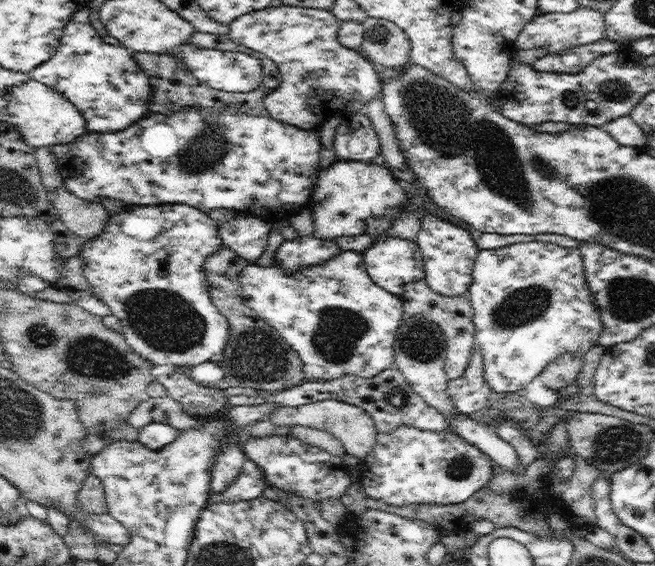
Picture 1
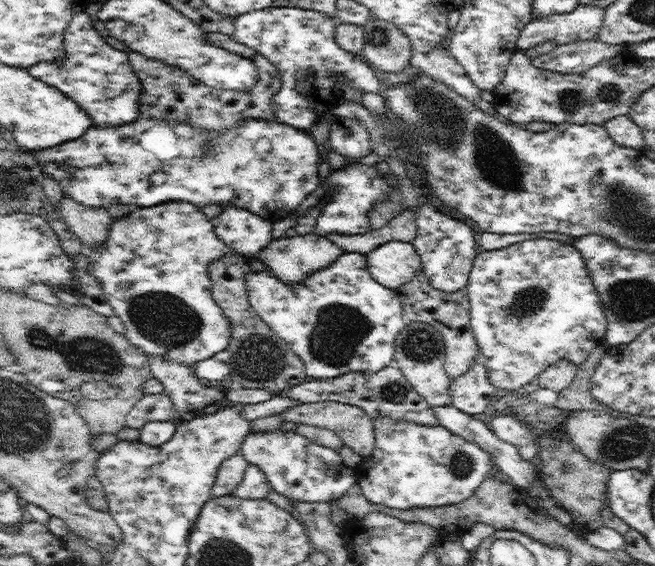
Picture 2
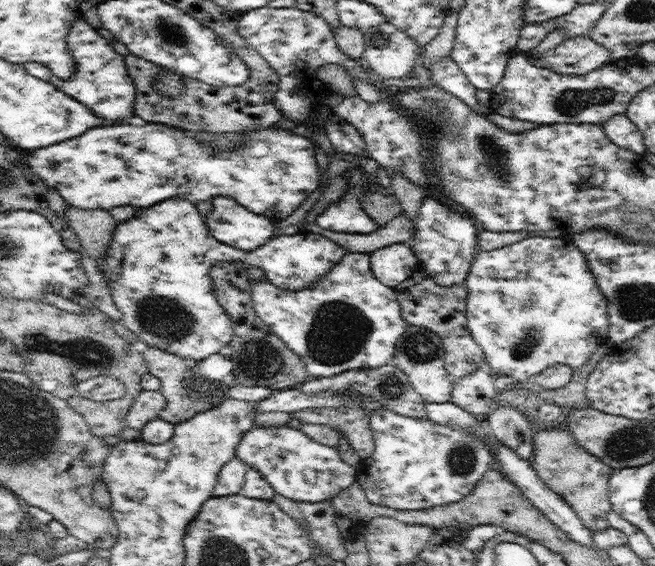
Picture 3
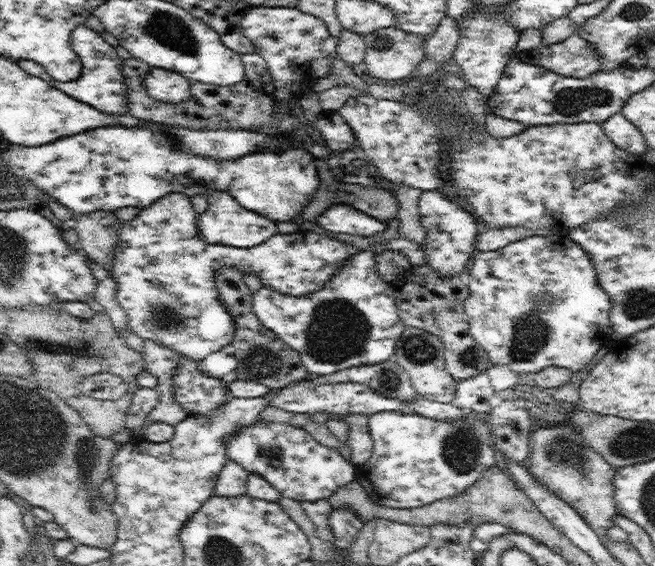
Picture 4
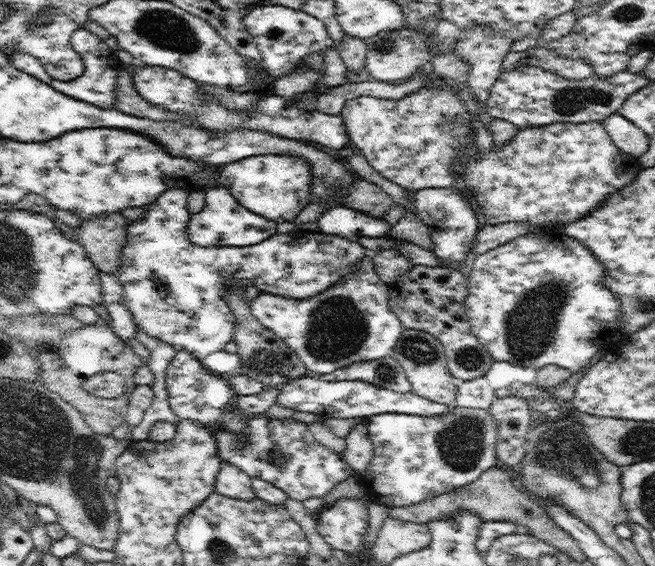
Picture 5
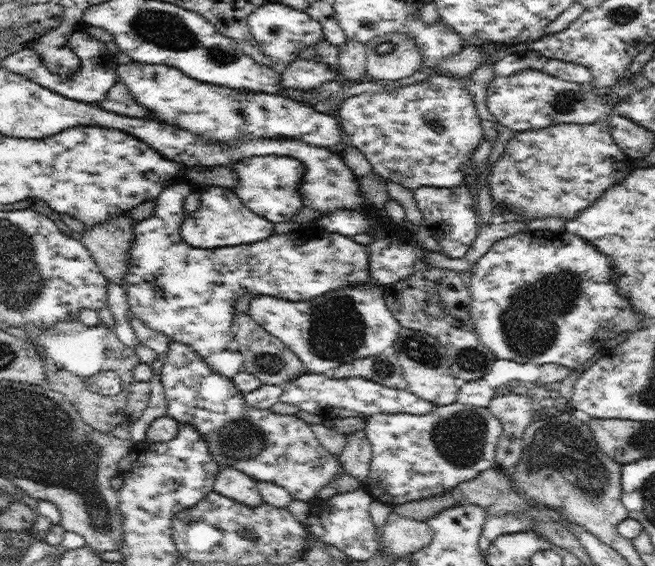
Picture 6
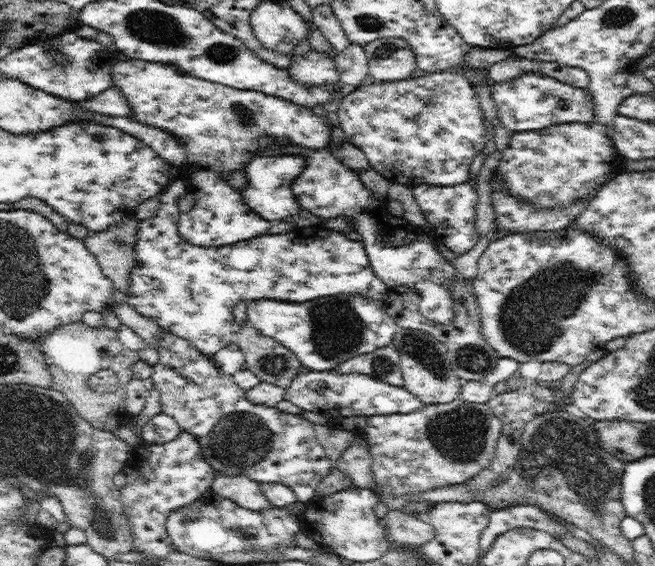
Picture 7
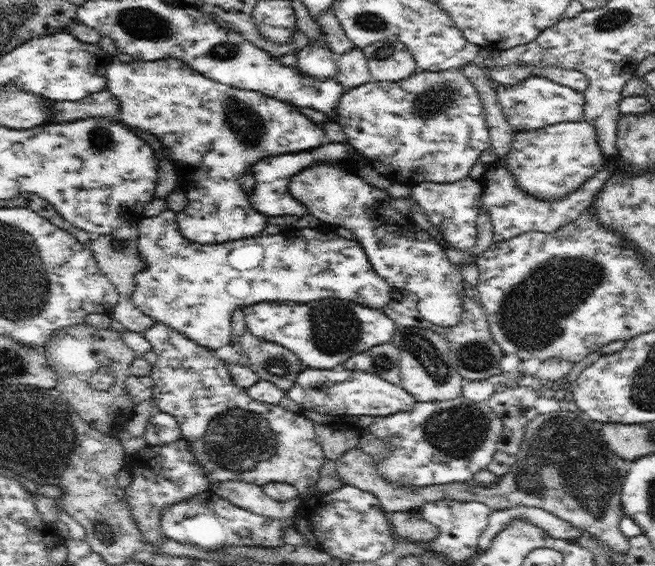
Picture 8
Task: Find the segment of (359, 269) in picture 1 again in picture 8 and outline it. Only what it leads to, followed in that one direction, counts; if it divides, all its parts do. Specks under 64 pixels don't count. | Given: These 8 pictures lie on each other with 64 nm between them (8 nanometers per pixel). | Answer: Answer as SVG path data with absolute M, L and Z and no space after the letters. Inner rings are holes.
M327 298L310 304L264 301L242 308L247 330L258 338L291 350L310 368L331 369L355 354L391 342L397 324L383 311L341 298Z

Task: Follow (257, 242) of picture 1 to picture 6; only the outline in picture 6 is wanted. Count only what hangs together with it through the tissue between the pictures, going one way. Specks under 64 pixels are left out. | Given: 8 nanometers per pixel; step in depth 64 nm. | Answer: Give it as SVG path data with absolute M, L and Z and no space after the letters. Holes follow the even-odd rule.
M215 185L196 186L196 189L200 192L200 207L186 213L180 229L181 238L186 244L197 248L234 247L265 240L275 233L274 223L250 212L233 193L233 189Z

